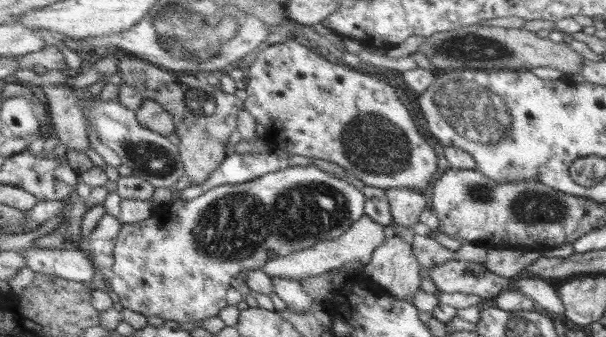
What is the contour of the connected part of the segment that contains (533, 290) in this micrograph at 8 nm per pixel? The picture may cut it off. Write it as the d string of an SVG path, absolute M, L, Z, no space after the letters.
M518 278L516 280L518 291L524 296L532 298L538 306L542 306L548 312L554 312L558 316L564 316L564 305L558 295L556 283L540 278Z

